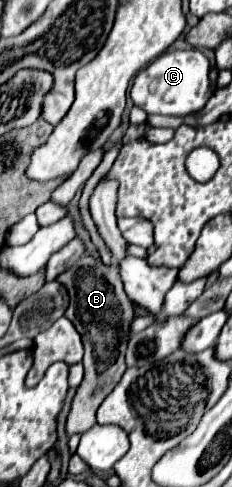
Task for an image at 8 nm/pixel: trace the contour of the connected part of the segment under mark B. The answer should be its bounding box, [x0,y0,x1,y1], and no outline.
[57,256,133,436]

